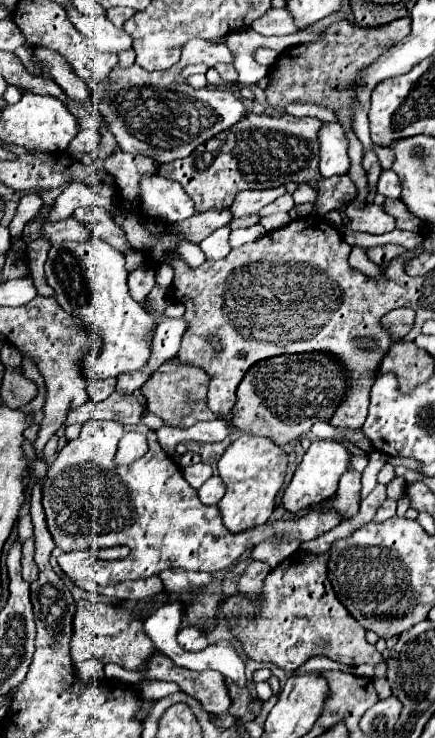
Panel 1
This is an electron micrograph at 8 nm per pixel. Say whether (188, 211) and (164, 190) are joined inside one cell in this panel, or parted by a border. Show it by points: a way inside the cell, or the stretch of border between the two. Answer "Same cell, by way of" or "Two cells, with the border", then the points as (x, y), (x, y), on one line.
Same cell, by way of (176, 199)

